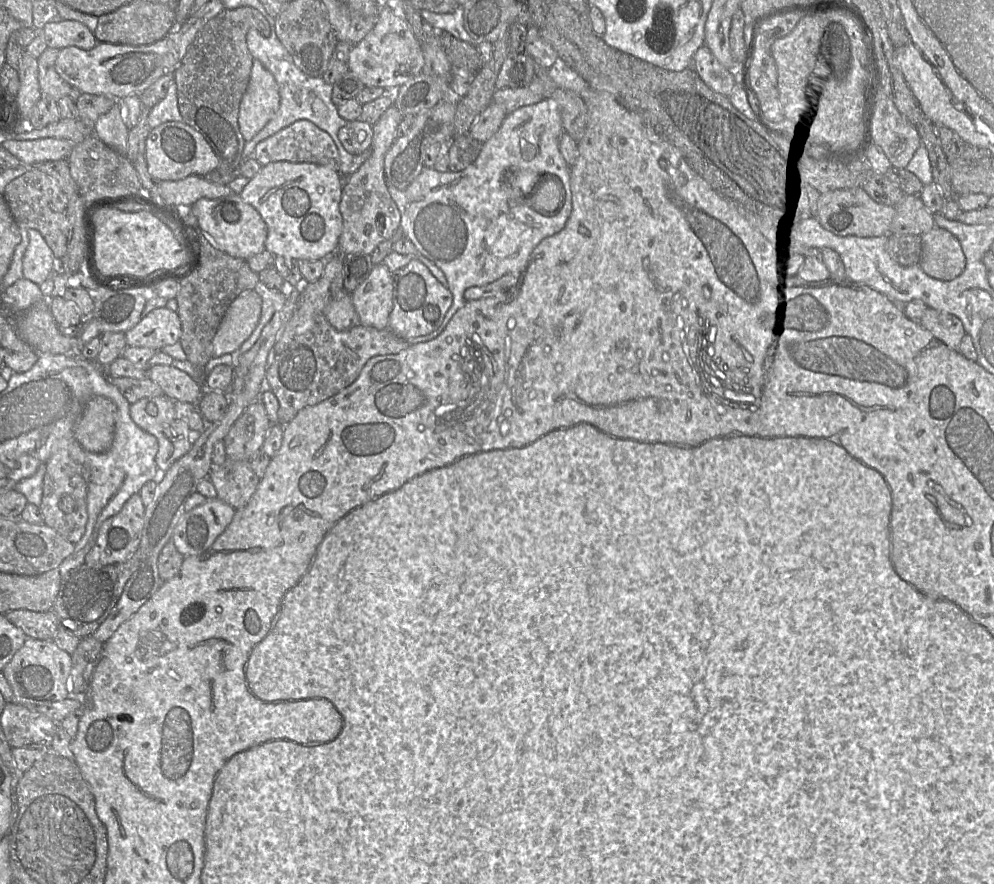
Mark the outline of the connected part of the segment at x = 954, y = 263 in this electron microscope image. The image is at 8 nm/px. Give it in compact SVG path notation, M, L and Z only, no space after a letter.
M935 226L921 236L920 266L930 277L952 281L965 270L966 258L959 240L949 231Z

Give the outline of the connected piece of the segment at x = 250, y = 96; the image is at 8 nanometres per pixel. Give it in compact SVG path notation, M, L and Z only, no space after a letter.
M253 58L250 79L238 115L239 129L246 142L266 126L279 106L279 87L274 76Z

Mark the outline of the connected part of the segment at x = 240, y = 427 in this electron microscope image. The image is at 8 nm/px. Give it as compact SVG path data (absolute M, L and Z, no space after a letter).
M258 398L235 420L223 438L226 459L249 461L261 449L270 426L264 404Z

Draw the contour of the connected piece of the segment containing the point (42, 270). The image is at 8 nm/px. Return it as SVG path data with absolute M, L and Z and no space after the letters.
M27 229L29 244L23 257L23 277L41 286L58 271L58 260L41 233Z

